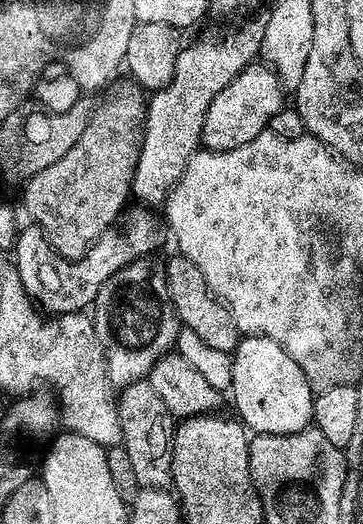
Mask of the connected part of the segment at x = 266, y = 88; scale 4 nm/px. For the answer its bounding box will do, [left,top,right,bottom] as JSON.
[201,63,284,152]

